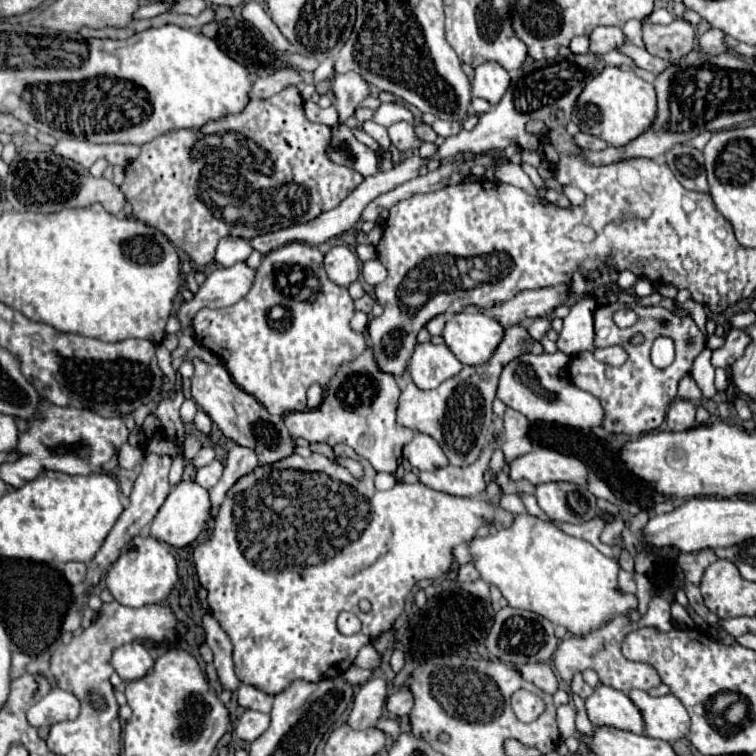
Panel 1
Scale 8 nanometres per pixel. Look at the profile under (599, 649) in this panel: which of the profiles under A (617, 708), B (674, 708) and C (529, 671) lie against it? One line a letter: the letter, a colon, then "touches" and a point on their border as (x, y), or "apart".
A: touches (616, 689)
B: touches (637, 688)
C: touches (555, 672)

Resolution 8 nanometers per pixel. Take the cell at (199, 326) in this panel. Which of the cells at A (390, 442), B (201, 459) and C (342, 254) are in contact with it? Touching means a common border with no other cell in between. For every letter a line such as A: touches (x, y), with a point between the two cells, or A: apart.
A: touches (341, 366)
B: apart
C: touches (329, 277)

